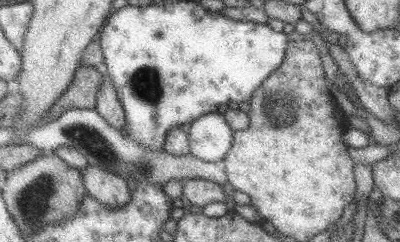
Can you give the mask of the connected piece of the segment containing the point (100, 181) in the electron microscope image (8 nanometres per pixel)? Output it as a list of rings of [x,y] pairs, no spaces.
[[[90,164],[81,171],[87,194],[102,206],[116,209],[125,206],[131,200],[132,185],[124,181],[120,175]]]

